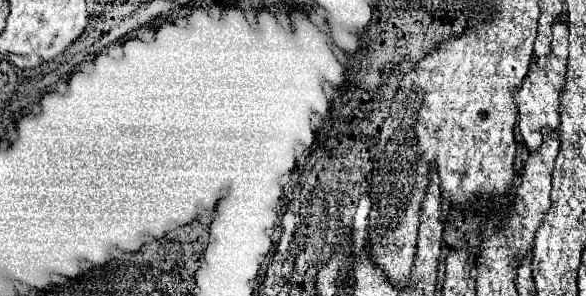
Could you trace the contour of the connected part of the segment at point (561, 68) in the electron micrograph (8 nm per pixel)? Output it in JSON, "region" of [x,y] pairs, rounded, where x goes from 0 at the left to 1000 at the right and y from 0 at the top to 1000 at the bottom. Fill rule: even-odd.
{"region":[[[954,71],[944,91],[944,139],[940,139],[940,186],[930,206],[920,206],[903,226],[899,260],[892,267],[892,294],[882,314],[882,355],[886,355],[886,436],[892,456],[892,476],[899,503],[910,517],[923,497],[923,436],[933,429],[940,443],[954,436],[957,416],[957,314],[964,294],[964,253],[968,253],[968,98]]]}

